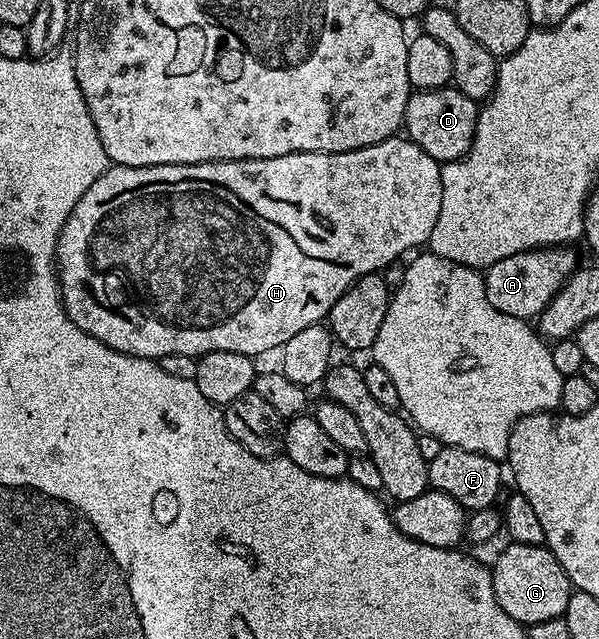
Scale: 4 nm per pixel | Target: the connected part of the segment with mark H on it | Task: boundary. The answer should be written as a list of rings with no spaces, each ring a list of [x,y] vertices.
[[[409,137],[385,139],[376,145],[368,145],[364,149],[352,149],[351,151],[341,151],[340,153],[301,151],[300,153],[288,153],[284,157],[268,157],[267,159],[225,159],[215,163],[169,163],[168,165],[156,165],[155,167],[120,167],[111,165],[107,167],[105,173],[99,179],[92,181],[92,185],[84,193],[84,197],[80,197],[80,201],[76,201],[76,209],[72,209],[68,221],[64,221],[64,229],[58,238],[58,244],[54,250],[54,258],[56,260],[58,282],[62,288],[62,304],[71,321],[80,329],[84,329],[84,333],[96,337],[96,341],[100,341],[120,353],[135,355],[141,359],[157,361],[168,357],[168,353],[184,353],[185,355],[201,357],[213,351],[227,351],[228,353],[259,357],[258,355],[264,354],[265,351],[277,352],[290,337],[300,333],[302,329],[307,329],[307,327],[314,324],[321,324],[329,316],[332,305],[336,305],[338,298],[360,277],[381,273],[390,261],[403,258],[406,255],[405,251],[411,250],[410,252],[413,252],[418,249],[413,249],[413,247],[418,247],[421,243],[422,246],[429,244],[432,237],[432,228],[436,226],[436,217],[440,217],[440,197],[444,197],[442,169],[443,164],[437,163],[432,157],[428,157],[428,153],[424,153],[424,149],[420,149],[420,145],[413,143]]]

